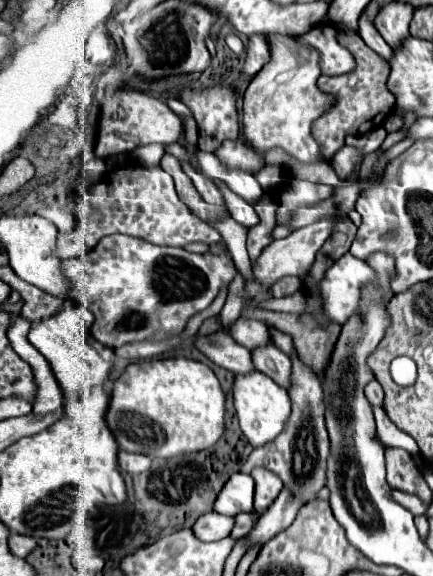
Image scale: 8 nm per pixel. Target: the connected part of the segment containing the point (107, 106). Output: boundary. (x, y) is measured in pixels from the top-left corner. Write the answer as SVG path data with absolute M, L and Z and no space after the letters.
M106 90L102 116L98 124L98 142L94 150L98 158L126 154L152 142L174 144L174 142L180 142L182 138L184 138L184 122L164 102L136 90L126 90L122 94L116 94L114 90Z

